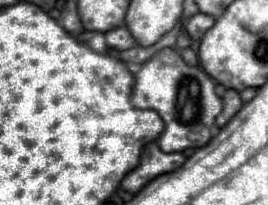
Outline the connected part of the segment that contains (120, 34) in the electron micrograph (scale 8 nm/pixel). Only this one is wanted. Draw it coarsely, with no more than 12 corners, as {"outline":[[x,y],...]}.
{"outline":[[124,26],[106,32],[106,42],[114,50],[136,46]]}

